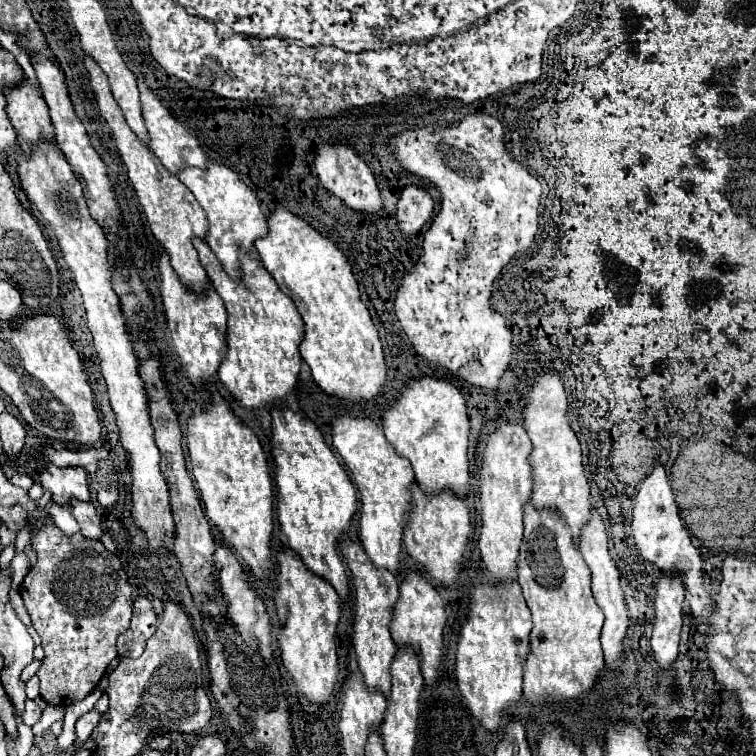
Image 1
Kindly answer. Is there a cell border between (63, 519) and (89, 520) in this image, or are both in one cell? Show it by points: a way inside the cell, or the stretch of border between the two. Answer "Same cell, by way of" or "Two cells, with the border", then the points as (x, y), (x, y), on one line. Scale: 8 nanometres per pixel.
Two cells, with the border (69, 507), (72, 516), (74, 516), (74, 518), (78, 521), (79, 533)

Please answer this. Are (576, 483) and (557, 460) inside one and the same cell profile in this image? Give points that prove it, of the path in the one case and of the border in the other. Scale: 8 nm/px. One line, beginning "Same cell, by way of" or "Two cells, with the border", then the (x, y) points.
Same cell, by way of (567, 470)

